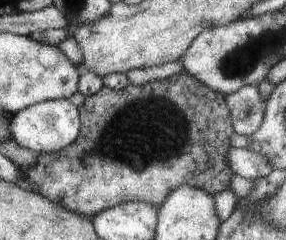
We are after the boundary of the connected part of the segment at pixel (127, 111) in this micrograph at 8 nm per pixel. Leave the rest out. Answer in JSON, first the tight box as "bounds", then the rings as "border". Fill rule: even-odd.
{"bounds":[19,71,235,219],"border":[[[185,71],[169,75],[169,77],[158,81],[146,83],[145,85],[134,86],[127,83],[126,86],[118,90],[112,90],[107,86],[101,86],[97,92],[90,96],[85,96],[83,102],[77,109],[80,117],[80,130],[77,137],[73,139],[68,146],[54,151],[53,153],[37,154],[35,161],[28,168],[19,168],[24,178],[23,185],[31,184],[35,186],[35,192],[42,195],[45,199],[60,205],[62,208],[91,219],[91,217],[97,215],[97,213],[103,211],[105,208],[110,208],[111,206],[128,201],[145,202],[159,207],[164,197],[173,188],[183,184],[201,188],[210,196],[223,190],[231,190],[229,188],[229,179],[233,173],[230,167],[227,167],[226,153],[227,150],[234,145],[233,140],[235,135],[232,130],[230,113],[226,106],[224,95],[213,91],[209,86],[203,86],[196,77],[185,73]]]}

